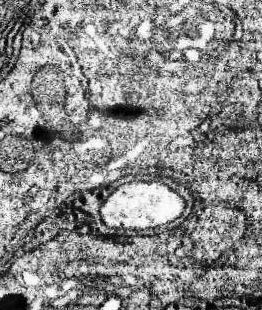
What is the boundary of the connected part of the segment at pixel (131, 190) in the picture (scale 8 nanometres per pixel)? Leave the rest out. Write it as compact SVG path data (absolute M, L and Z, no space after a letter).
M132 181L132 183L120 185L100 207L100 215L106 227L112 227L112 229L124 227L130 231L156 229L160 225L166 225L178 219L182 211L184 211L184 199L160 181Z

